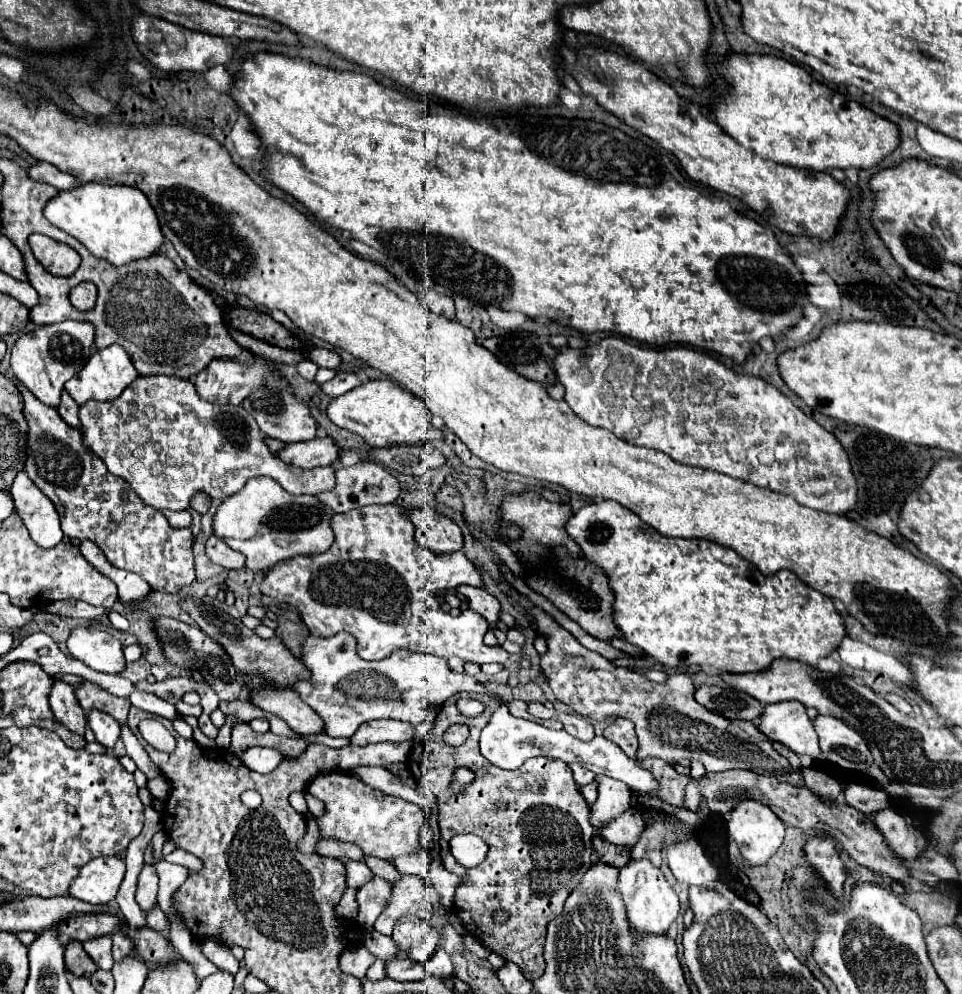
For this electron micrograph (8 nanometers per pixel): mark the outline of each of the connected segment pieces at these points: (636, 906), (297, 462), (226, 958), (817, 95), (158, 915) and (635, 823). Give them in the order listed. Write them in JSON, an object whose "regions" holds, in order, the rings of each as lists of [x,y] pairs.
{"regions":[[[[637,859],[631,861],[627,867],[621,869],[617,891],[623,895],[623,901],[627,905],[627,921],[631,927],[639,929],[641,933],[655,933],[665,935],[669,925],[679,915],[679,897],[673,891],[673,887],[665,881],[659,867],[655,867],[649,859]]],[[[323,437],[323,439],[311,439],[311,441],[301,441],[301,443],[291,443],[285,445],[277,457],[289,465],[301,467],[301,469],[313,469],[313,467],[323,467],[323,465],[333,465],[339,455],[339,447],[333,439]]],[[[205,941],[201,945],[201,951],[205,951],[207,959],[209,959],[215,966],[222,971],[229,971],[229,973],[237,973],[239,971],[239,961],[233,957],[231,949],[225,949],[221,945],[215,945],[213,941]]],[[[731,53],[727,57],[719,57],[713,61],[719,75],[727,81],[729,93],[715,99],[711,111],[715,113],[715,121],[721,129],[737,139],[741,147],[751,147],[757,155],[811,171],[827,171],[829,167],[835,169],[869,169],[883,161],[899,145],[899,129],[895,123],[875,115],[867,107],[849,101],[839,91],[829,89],[827,85],[815,81],[805,69],[795,63],[789,63],[777,55],[739,55]]],[[[156,903],[153,909],[147,914],[146,923],[148,927],[159,931],[165,932],[167,920],[165,914],[161,911],[160,907]]],[[[629,809],[625,813],[621,813],[621,817],[617,817],[615,821],[609,821],[605,827],[599,829],[599,835],[617,845],[617,843],[637,843],[639,841],[639,833],[643,831],[645,821],[639,809]]]]}

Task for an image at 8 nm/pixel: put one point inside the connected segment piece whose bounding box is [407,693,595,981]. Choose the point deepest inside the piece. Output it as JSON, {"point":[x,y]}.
{"point":[534,819]}

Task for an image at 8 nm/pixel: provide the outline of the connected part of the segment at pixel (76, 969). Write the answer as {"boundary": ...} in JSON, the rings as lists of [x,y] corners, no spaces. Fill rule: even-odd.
{"boundary":[[[71,941],[65,949],[65,963],[67,969],[75,975],[75,977],[91,977],[97,971],[97,965],[93,963],[93,959],[89,959],[89,955],[85,953],[83,945],[77,941]]]}

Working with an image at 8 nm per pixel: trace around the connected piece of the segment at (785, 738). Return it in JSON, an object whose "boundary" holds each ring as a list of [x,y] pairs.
{"boundary":[[[797,701],[765,705],[759,729],[771,741],[787,745],[797,755],[809,755],[811,759],[821,755],[813,723],[807,717],[805,707]]]}

